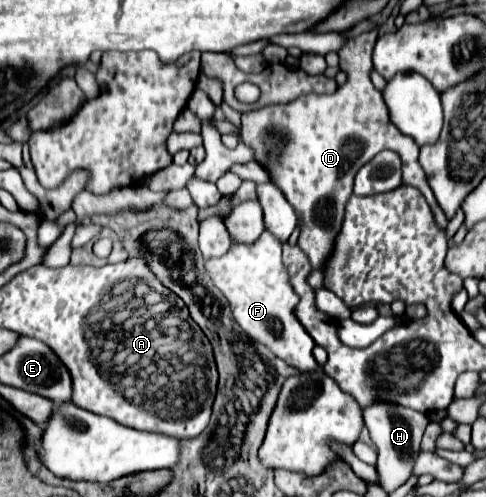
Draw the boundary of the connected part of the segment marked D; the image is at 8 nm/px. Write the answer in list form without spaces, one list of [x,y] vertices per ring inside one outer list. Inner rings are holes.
[[[378,30],[364,32],[338,52],[340,68],[344,68],[348,80],[334,94],[306,94],[288,104],[264,106],[242,114],[240,138],[254,148],[256,160],[270,170],[272,182],[296,208],[300,226],[298,246],[308,254],[316,270],[322,270],[334,252],[334,238],[342,228],[356,172],[382,150],[396,150],[400,154],[402,184],[414,186],[424,194],[439,228],[445,229],[448,225],[428,186],[426,172],[418,162],[418,144],[392,124],[382,92],[378,92],[370,80],[376,38]]]

